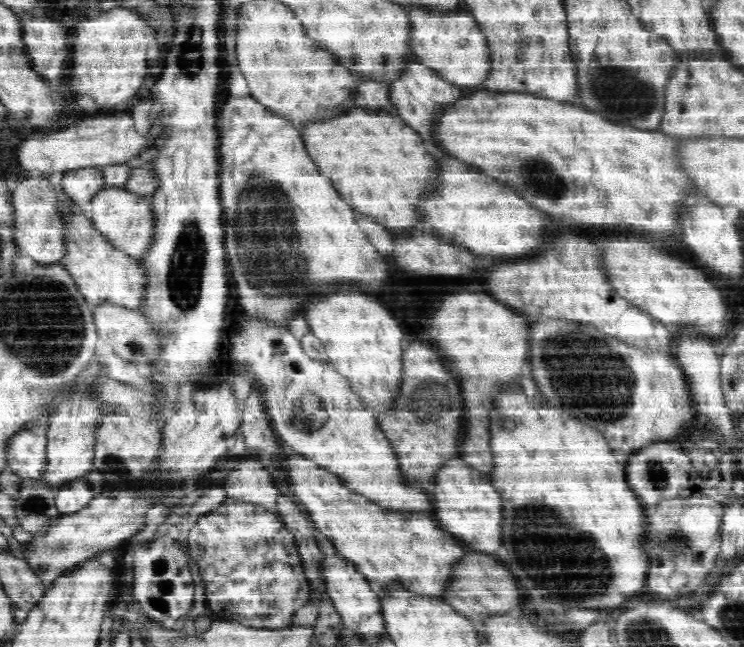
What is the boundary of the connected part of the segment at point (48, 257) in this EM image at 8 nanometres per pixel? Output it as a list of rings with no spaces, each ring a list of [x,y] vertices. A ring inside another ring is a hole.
[[[62,174],[58,176],[45,175],[36,176],[36,178],[25,178],[19,180],[13,186],[14,203],[16,207],[16,228],[14,228],[14,235],[18,239],[18,249],[20,249],[20,256],[30,255],[34,256],[38,262],[42,265],[60,264],[66,256],[68,256],[68,218],[72,214],[76,214],[78,210],[82,213],[86,213],[86,210],[82,210],[78,202],[75,202],[66,190],[64,190],[64,183],[62,183]]]

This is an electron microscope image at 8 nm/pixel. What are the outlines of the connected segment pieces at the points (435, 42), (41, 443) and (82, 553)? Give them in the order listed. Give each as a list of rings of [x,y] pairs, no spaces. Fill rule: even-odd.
[[[408,8],[414,24],[412,49],[417,56],[417,62],[431,68],[436,74],[445,78],[453,85],[464,88],[483,86],[494,70],[492,52],[488,45],[488,35],[482,31],[480,23],[469,12],[452,14],[440,18],[444,14],[426,12],[421,8]]]
[[[42,419],[16,434],[10,444],[10,472],[22,478],[42,479],[48,467],[47,422]]]
[[[102,494],[94,502],[90,502],[88,508],[63,515],[58,522],[54,522],[46,536],[35,538],[26,545],[25,560],[34,567],[34,571],[40,573],[44,583],[52,588],[56,577],[62,575],[66,569],[76,568],[97,558],[102,552],[112,550],[122,541],[129,540],[140,526],[144,512],[146,502],[138,502],[132,494],[118,494],[118,498],[106,498],[106,494]]]

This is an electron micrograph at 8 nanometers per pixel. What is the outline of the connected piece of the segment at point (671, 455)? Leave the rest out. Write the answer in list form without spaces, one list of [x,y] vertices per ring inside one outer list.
[[[650,446],[646,450],[640,450],[636,456],[630,458],[628,474],[630,474],[630,486],[638,490],[642,502],[654,506],[672,498],[688,498],[696,494],[702,484],[702,476],[694,468],[690,452],[678,450],[674,446]]]

